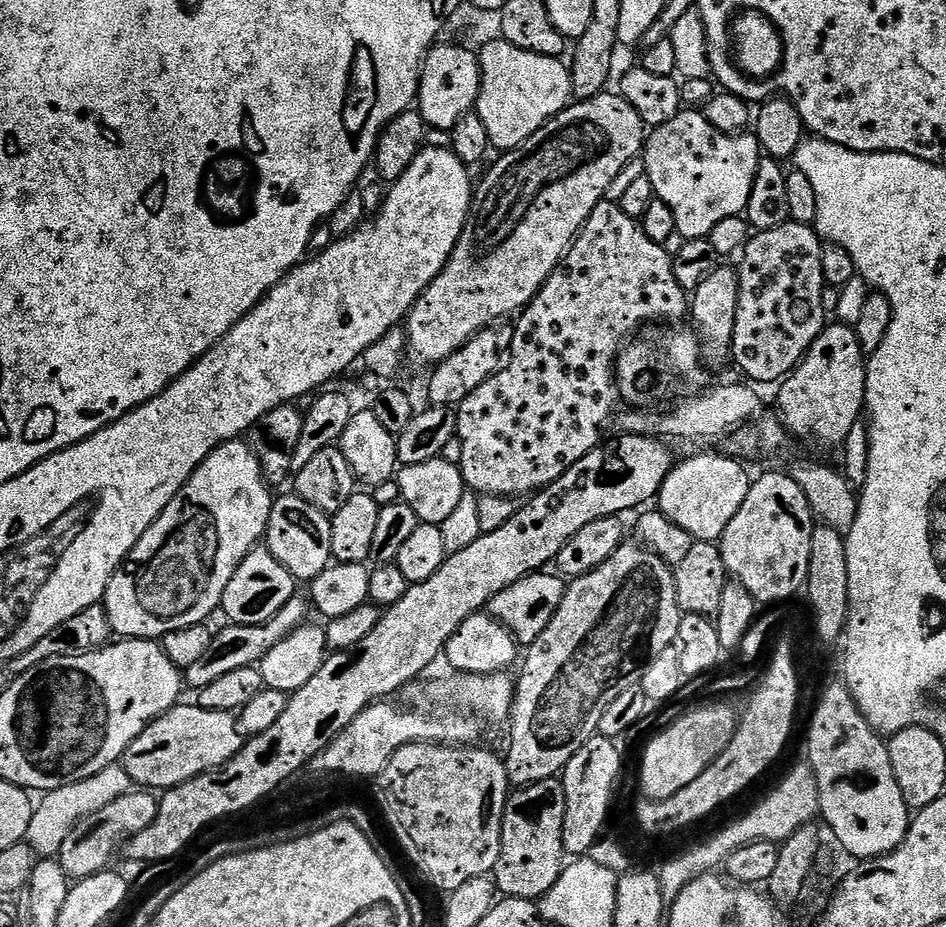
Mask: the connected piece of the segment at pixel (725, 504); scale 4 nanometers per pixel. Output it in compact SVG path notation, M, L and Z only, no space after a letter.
M727 454L692 456L681 464L679 461L660 487L659 511L670 518L670 522L682 526L682 530L691 534L693 541L719 541L726 526L730 526L730 518L734 518L742 502L746 502L750 475L743 466L739 459Z

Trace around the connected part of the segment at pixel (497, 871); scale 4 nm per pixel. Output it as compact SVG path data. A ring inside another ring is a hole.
M559 779L534 782L513 791L504 803L502 842L494 869L496 891L513 900L539 901L558 882L566 864L562 830L566 818L566 794Z

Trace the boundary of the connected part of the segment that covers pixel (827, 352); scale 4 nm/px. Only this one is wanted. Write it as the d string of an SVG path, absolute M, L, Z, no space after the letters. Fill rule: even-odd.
M829 323L791 376L779 385L779 419L793 437L801 436L812 444L839 449L854 422L861 420L865 411L864 379L867 373L866 353L858 342L855 327Z

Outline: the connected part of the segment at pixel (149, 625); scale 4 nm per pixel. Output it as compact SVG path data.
M237 438L214 449L182 486L180 495L171 500L150 530L142 534L120 571L112 576L102 603L113 633L130 640L159 641L174 630L205 623L207 616L223 605L234 570L265 539L273 499L273 489L251 444Z

